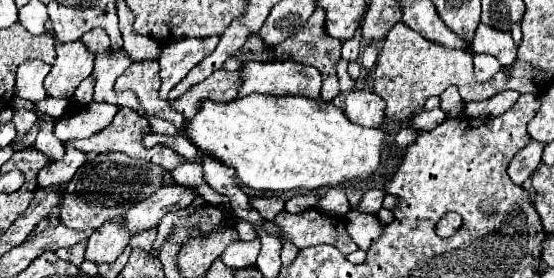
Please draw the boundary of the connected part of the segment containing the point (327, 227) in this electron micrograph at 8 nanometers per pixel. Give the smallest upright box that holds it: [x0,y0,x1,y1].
[265,209,357,255]

